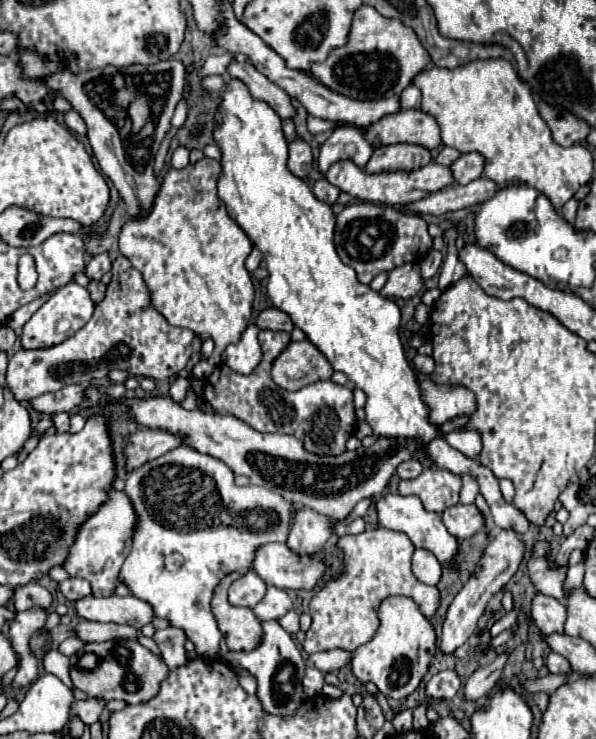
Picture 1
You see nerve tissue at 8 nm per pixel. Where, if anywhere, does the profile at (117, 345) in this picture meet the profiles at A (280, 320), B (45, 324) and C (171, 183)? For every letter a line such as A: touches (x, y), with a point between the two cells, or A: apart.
A: apart
B: touches (66, 338)
C: touches (151, 301)

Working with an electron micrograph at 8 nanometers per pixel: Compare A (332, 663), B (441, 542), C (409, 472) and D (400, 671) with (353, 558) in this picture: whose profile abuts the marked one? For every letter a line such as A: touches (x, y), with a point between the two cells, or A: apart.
A: touches (329, 649)
B: touches (401, 532)
C: apart
D: touches (379, 619)

